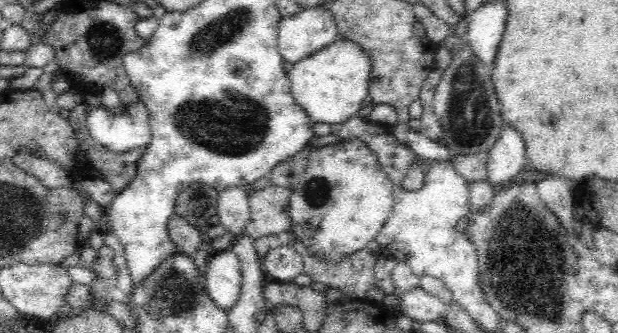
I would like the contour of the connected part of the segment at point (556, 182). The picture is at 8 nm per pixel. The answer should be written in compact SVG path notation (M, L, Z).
M549 174L547 178L534 184L536 194L555 213L566 230L573 230L579 220L573 209L573 193L569 180L560 174Z

